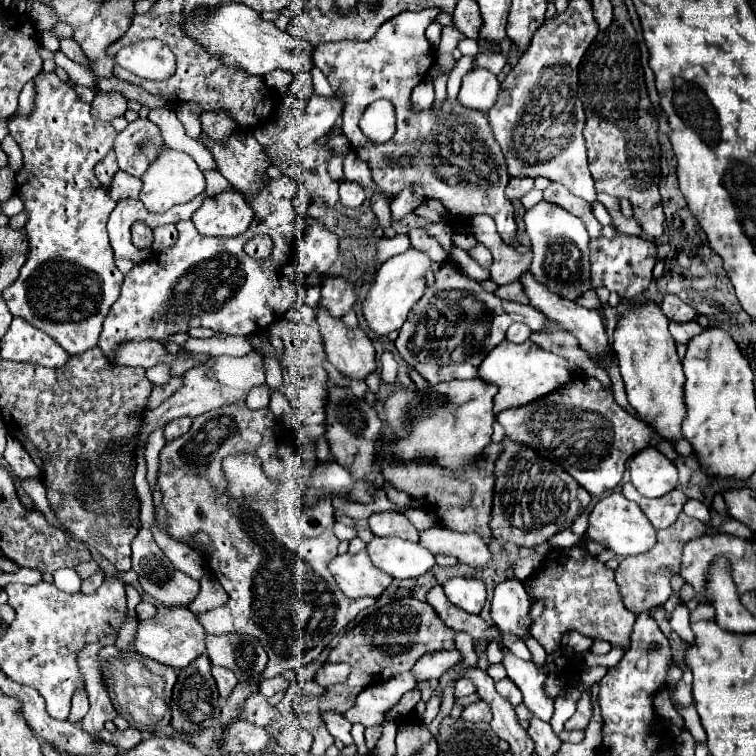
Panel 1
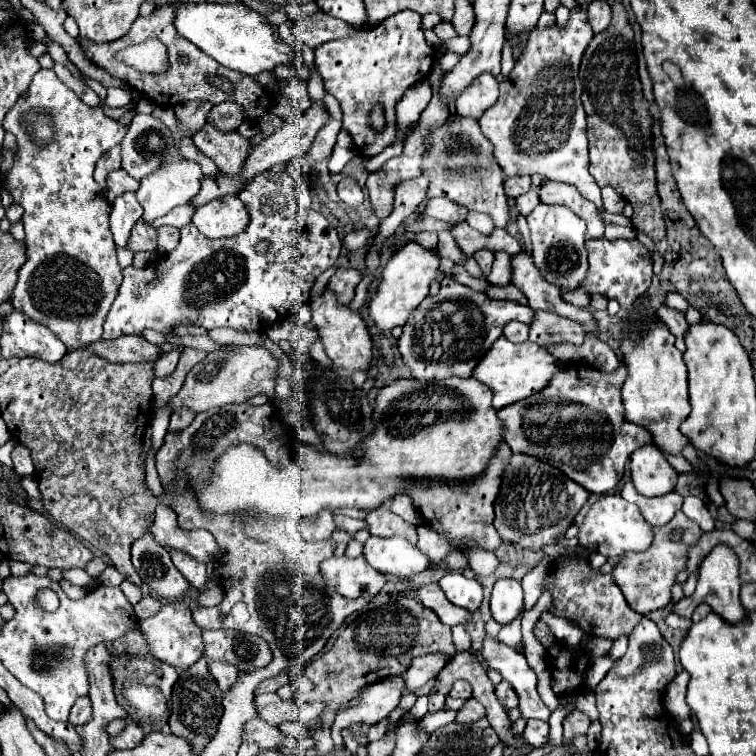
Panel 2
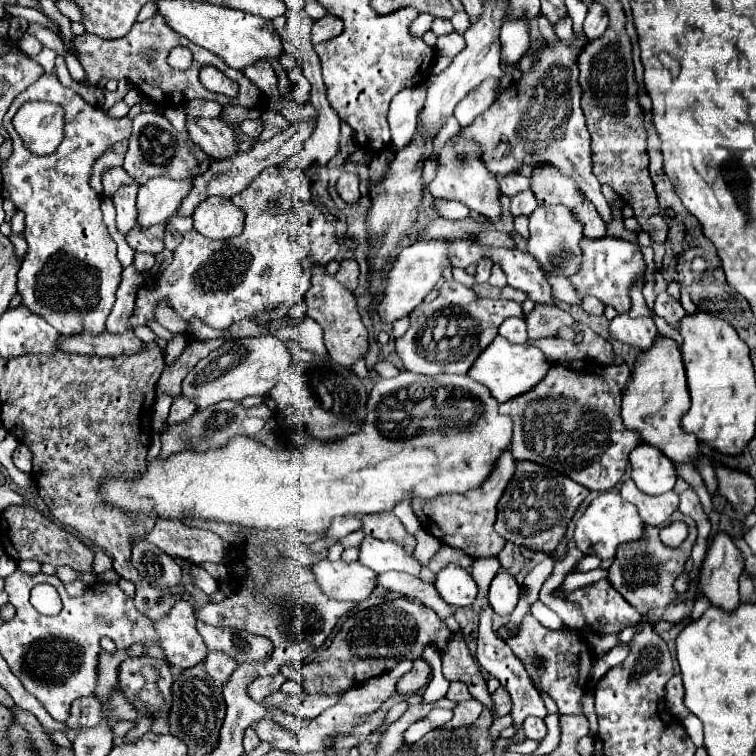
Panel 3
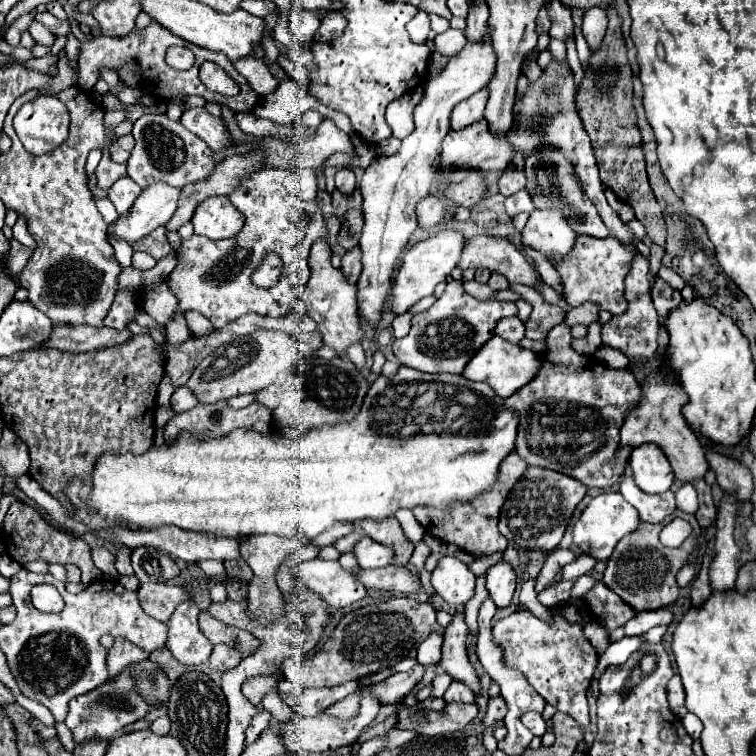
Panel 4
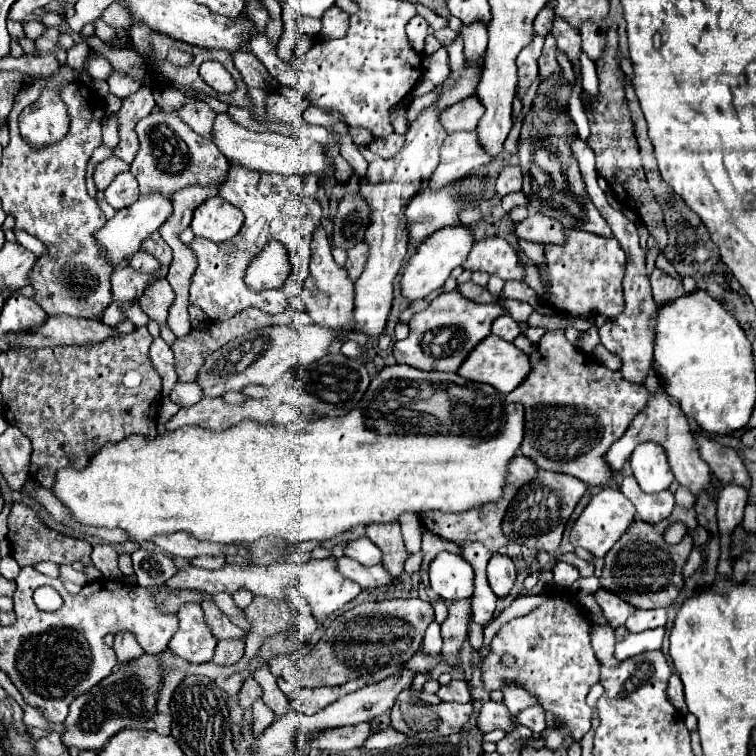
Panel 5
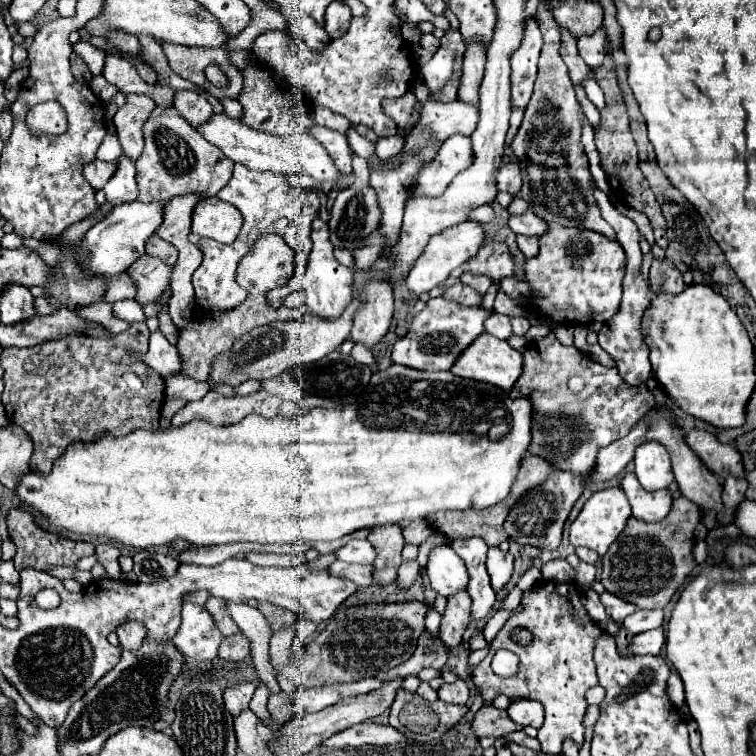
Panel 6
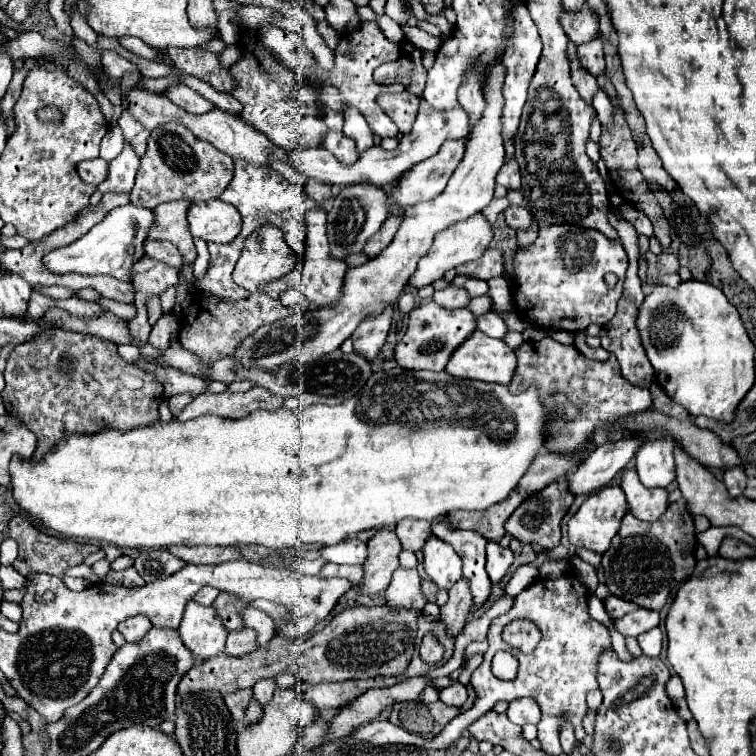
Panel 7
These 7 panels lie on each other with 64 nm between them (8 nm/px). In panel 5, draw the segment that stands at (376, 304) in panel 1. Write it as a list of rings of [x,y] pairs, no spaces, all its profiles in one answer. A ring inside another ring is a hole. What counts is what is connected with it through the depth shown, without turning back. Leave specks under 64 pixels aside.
[[[452,226],[452,228],[442,228],[440,232],[434,232],[428,240],[424,240],[424,244],[420,244],[416,248],[416,252],[408,258],[404,274],[400,278],[400,292],[404,296],[404,300],[414,302],[414,300],[422,300],[426,298],[430,292],[434,292],[436,288],[440,288],[450,272],[456,266],[462,266],[462,262],[466,260],[468,252],[472,250],[474,238],[472,232],[464,226]]]

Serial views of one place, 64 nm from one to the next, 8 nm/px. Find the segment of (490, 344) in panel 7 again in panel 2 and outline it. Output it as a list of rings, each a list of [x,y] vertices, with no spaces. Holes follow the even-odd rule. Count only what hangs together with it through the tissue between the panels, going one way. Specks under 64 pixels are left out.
[[[502,336],[484,354],[484,358],[480,360],[480,364],[474,370],[474,378],[492,388],[492,392],[494,392],[494,402],[492,404],[494,404],[496,410],[500,410],[508,404],[520,402],[520,400],[532,396],[532,394],[540,392],[540,388],[550,384],[552,376],[556,376],[560,366],[564,366],[564,362],[554,358],[546,348],[542,348],[542,346],[538,346],[530,340],[526,340],[522,344],[512,344]]]

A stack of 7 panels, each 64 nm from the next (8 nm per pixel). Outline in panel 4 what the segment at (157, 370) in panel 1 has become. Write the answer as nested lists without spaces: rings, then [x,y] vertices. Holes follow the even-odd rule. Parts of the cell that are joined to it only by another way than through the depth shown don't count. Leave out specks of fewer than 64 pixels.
[[[176,312],[172,322],[166,326],[166,340],[170,346],[178,346],[188,338],[190,338],[190,330],[186,326],[186,318],[184,318],[184,314]]]

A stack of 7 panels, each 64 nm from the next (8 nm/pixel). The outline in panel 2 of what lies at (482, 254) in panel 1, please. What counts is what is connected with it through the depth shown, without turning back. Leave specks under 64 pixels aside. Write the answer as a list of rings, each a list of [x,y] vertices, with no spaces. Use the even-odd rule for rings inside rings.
[[[478,250],[476,254],[474,254],[474,260],[480,264],[480,268],[482,268],[482,272],[484,272],[484,276],[488,276],[490,274],[490,266],[492,266],[492,262],[494,262],[494,252],[490,252],[490,250]]]

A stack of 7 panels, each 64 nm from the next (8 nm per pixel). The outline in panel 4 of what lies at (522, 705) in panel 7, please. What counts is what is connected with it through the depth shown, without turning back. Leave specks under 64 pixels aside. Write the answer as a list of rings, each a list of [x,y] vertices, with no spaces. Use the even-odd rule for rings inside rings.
[[[528,712],[528,714],[524,714],[522,716],[522,724],[534,734],[534,736],[544,736],[546,734],[546,722],[544,722],[544,718],[542,718],[542,714],[538,714],[538,712]]]

